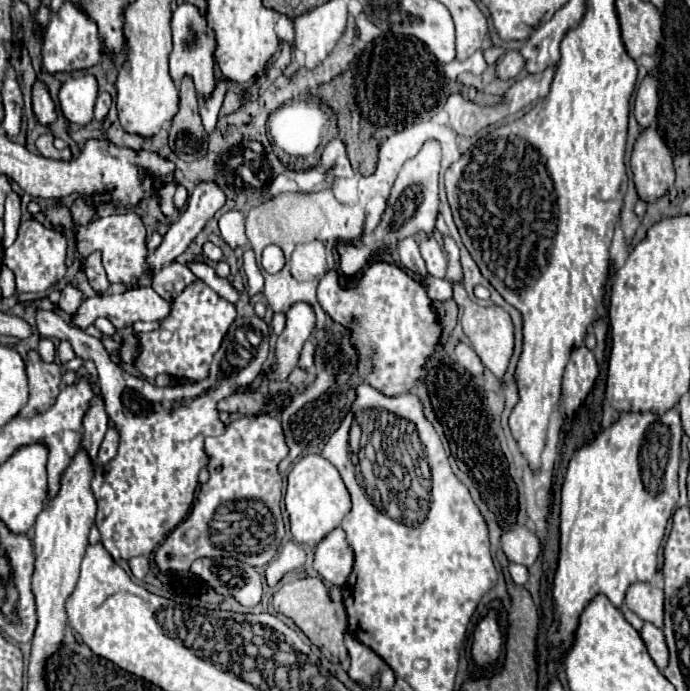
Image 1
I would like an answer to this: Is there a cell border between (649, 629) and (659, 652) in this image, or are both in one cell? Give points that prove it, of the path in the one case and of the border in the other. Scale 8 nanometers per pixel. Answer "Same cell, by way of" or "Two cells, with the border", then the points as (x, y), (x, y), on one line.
Same cell, by way of (655, 641)

